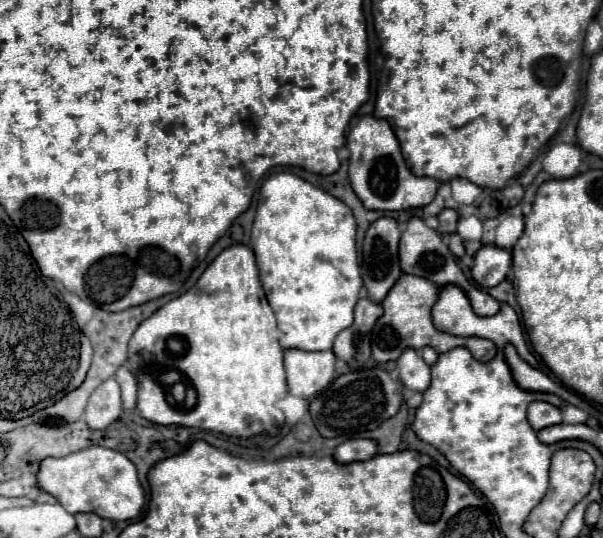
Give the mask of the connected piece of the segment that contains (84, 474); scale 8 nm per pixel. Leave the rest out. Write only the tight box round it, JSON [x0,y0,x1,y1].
[37,446,145,520]

